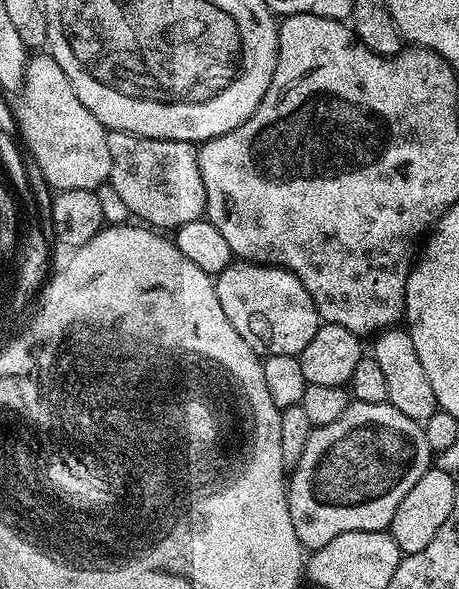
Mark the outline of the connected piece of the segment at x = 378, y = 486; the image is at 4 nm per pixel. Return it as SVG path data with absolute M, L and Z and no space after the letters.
M387 402L349 403L342 418L330 422L330 426L313 428L298 466L291 469L287 481L288 509L290 522L294 522L294 534L298 534L305 549L315 550L326 546L326 542L334 542L338 534L385 531L391 525L394 510L398 510L398 502L414 490L414 482L426 474L433 460L434 454L426 442L423 427L406 418L402 410L394 410L394 406Z

